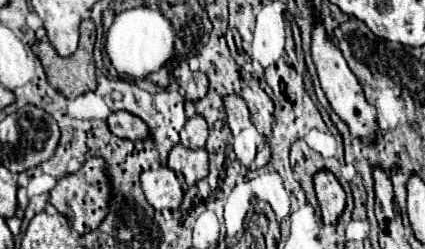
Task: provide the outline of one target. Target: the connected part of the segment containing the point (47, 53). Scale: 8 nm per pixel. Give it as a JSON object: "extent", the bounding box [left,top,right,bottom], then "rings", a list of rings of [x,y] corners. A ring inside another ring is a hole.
{"extent":[32,19,96,99],"rings":[[[92,19],[88,21],[82,21],[80,25],[80,45],[78,45],[78,51],[68,57],[68,59],[58,59],[56,61],[56,51],[50,43],[46,41],[38,41],[32,45],[32,51],[34,55],[42,61],[42,67],[46,71],[46,77],[48,77],[48,83],[60,91],[66,99],[76,99],[78,95],[84,95],[86,91],[94,91],[96,89],[96,77],[94,77],[94,61],[92,61],[92,49],[94,49],[94,41],[96,41],[96,27],[92,23]]]}

